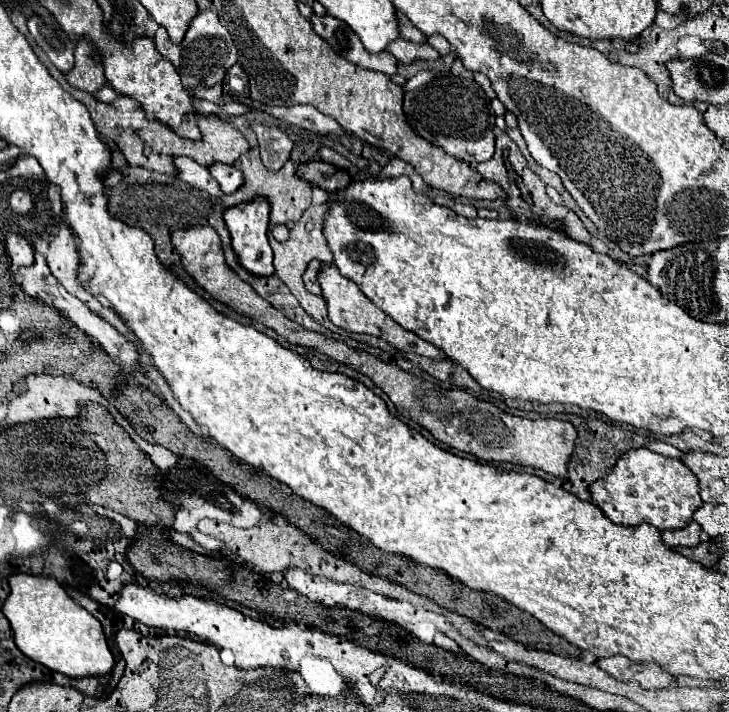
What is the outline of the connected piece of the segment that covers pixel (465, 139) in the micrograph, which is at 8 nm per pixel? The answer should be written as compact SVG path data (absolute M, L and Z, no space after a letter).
M442 76L425 86L404 94L403 111L412 130L434 146L444 148L458 160L468 164L486 162L494 154L494 120L490 98L480 90L474 80L458 76Z

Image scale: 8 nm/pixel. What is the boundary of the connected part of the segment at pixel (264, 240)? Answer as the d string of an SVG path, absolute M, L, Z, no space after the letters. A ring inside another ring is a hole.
M262 196L262 200L254 200L254 204L236 204L234 208L228 208L224 212L224 220L232 236L232 248L238 254L240 264L256 276L270 276L274 272L272 248L268 244L268 226L270 226L268 210L270 210L270 202L266 202L266 196Z

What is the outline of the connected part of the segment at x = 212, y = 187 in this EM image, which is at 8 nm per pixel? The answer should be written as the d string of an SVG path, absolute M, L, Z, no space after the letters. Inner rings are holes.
M176 156L174 160L174 168L176 168L176 176L180 180L184 180L186 184L194 186L194 188L202 188L212 196L222 196L222 190L218 188L218 182L208 174L208 170L204 166L200 166L198 162L186 158L186 156Z

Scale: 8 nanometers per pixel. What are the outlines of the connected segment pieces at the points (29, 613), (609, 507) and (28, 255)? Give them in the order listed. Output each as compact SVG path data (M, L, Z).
M14 574L10 578L10 596L4 602L2 612L12 624L16 646L30 660L54 672L70 678L96 678L110 674L116 666L102 624L76 604L54 578Z
M648 448L630 450L622 456L614 470L590 486L592 502L602 508L602 512L622 526L638 526L648 522L658 530L676 530L692 522L694 508L702 506L698 478L686 470L686 464L680 460L664 458L650 452Z
M8 234L6 236L6 250L12 258L12 264L16 264L16 266L30 266L34 262L34 248L24 236Z

